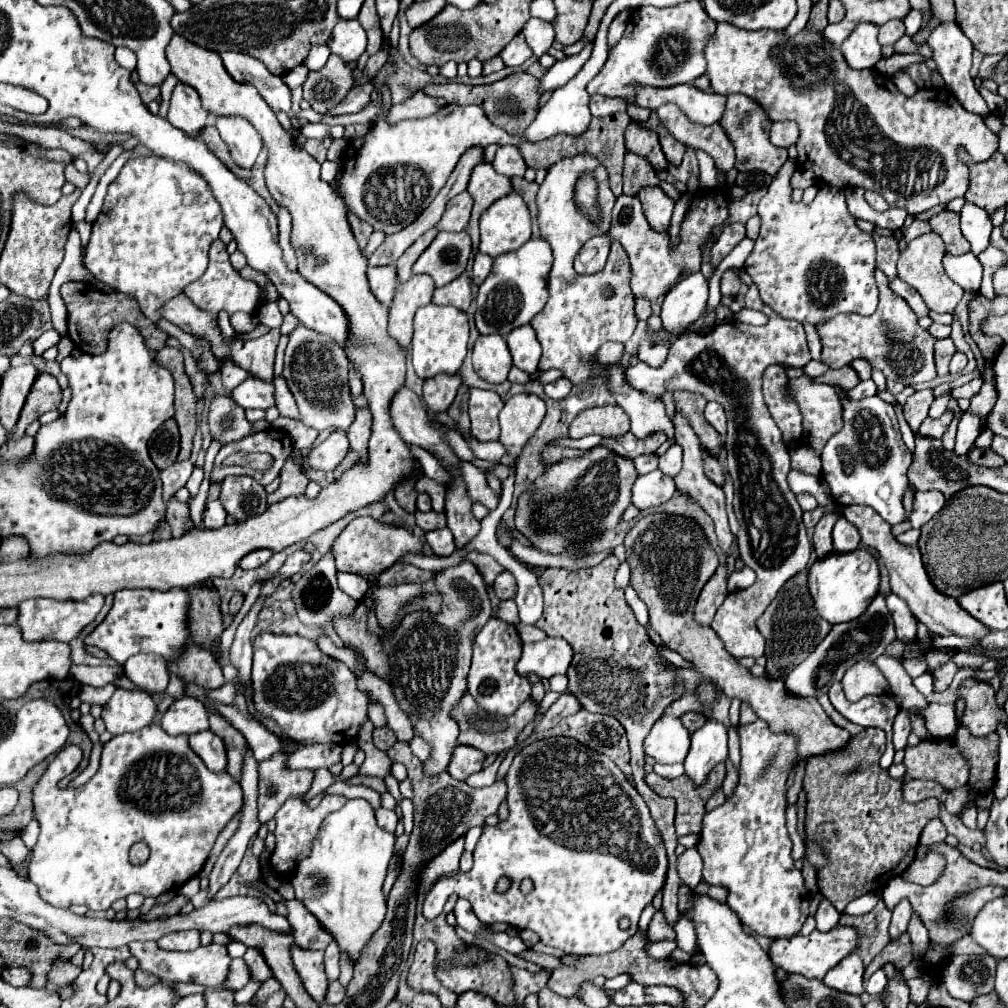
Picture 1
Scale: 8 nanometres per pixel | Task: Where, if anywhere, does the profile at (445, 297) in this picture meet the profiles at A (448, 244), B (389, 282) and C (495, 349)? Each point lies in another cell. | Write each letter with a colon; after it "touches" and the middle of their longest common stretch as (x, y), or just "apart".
A: touches (452, 280)
B: apart
C: apart

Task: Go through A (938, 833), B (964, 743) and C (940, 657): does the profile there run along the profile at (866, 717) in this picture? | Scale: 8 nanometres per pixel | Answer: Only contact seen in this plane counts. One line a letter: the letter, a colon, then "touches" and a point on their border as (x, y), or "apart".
A: apart
B: apart
C: apart

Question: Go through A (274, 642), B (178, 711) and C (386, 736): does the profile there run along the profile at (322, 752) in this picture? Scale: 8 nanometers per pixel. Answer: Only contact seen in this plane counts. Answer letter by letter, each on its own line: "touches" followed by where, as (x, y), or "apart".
A: touches (324, 742)
B: apart
C: apart

